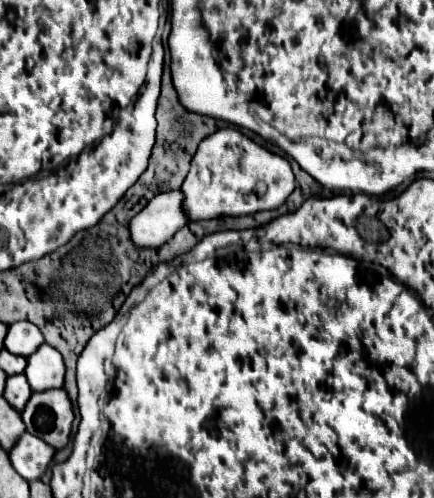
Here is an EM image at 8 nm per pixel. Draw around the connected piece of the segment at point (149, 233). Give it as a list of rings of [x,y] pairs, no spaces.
[[[180,191],[158,193],[138,215],[132,217],[128,231],[130,231],[132,243],[136,245],[136,249],[158,249],[160,245],[164,245],[164,241],[168,241],[168,237],[172,237],[172,233],[176,233],[176,229],[180,229],[188,223],[188,219],[182,213],[180,197],[182,197]]]

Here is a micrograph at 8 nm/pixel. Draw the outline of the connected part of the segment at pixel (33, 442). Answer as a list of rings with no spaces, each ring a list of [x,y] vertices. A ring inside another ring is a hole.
[[[24,433],[16,447],[10,451],[12,467],[28,481],[36,481],[44,475],[48,465],[54,459],[56,449],[46,441],[40,441],[36,435]]]

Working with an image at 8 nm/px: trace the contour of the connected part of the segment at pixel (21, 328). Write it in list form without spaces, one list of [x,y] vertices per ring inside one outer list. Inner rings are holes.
[[[18,321],[12,323],[8,329],[8,335],[4,339],[4,347],[14,355],[32,355],[40,345],[44,343],[44,335],[36,325],[30,321]]]

